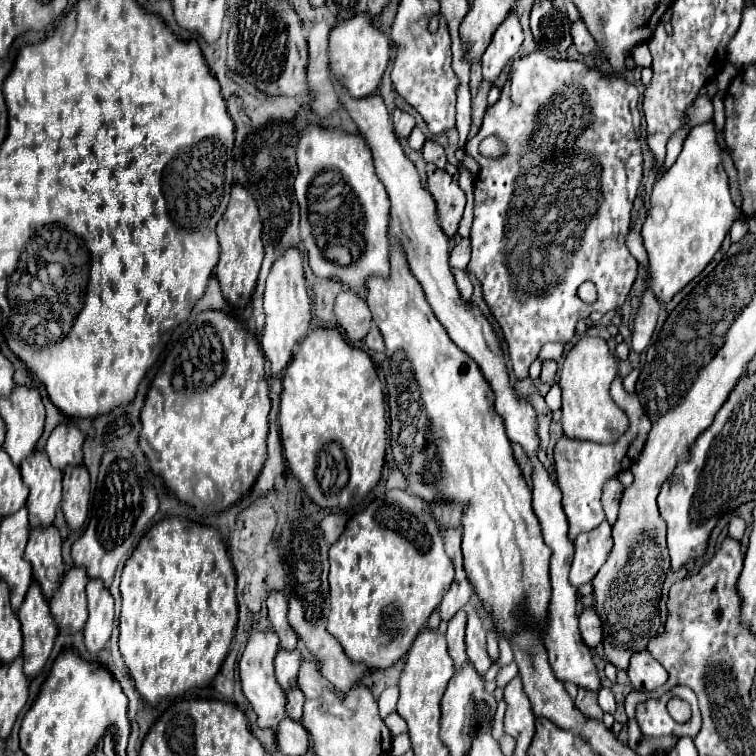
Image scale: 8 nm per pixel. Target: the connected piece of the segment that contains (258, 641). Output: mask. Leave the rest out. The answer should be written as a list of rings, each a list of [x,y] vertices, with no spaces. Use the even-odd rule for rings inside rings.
[[[274,631],[254,633],[248,639],[248,645],[240,659],[240,681],[246,699],[258,715],[260,729],[276,729],[278,723],[286,717],[286,693],[274,679],[274,657],[278,653],[278,637]]]

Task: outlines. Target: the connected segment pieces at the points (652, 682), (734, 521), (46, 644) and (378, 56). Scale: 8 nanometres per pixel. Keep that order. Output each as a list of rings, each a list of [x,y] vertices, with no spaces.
[[[648,649],[634,653],[628,667],[630,683],[636,691],[656,691],[668,679],[666,669],[652,657]]]
[[[732,516],[730,523],[728,523],[728,537],[734,539],[734,541],[742,541],[744,531],[746,531],[746,523],[744,523],[744,519],[739,516]]]
[[[36,581],[30,583],[26,599],[18,609],[18,619],[22,623],[24,635],[24,673],[28,677],[34,677],[46,665],[54,647],[54,639],[58,635],[58,625]]]
[[[360,13],[358,17],[344,21],[340,25],[334,25],[330,33],[330,75],[336,77],[352,97],[366,97],[376,93],[382,75],[390,63],[392,45],[390,39],[372,23],[366,13]]]

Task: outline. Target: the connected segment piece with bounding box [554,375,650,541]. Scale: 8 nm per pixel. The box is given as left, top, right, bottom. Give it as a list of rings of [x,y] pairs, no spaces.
[[[620,375],[610,385],[610,397],[614,399],[614,403],[618,403],[622,407],[622,411],[626,413],[626,417],[630,421],[628,429],[620,435],[620,439],[616,443],[600,445],[600,443],[592,443],[592,441],[578,441],[578,439],[562,437],[554,449],[556,485],[562,491],[562,507],[568,515],[568,525],[570,525],[570,533],[568,533],[570,541],[574,541],[580,533],[586,533],[604,521],[604,511],[600,505],[604,483],[632,467],[632,463],[642,453],[646,437],[650,433],[650,419],[646,417],[638,397],[624,389]]]

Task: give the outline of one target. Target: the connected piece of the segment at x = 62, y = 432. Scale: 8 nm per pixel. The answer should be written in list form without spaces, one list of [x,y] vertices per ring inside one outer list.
[[[74,423],[56,425],[46,443],[50,463],[58,469],[64,469],[66,465],[82,465],[82,443],[84,435]]]

